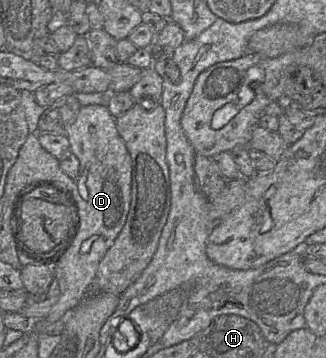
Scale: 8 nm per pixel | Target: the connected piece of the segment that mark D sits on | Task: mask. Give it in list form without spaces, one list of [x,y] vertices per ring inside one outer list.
[[[105,105],[81,106],[66,134],[70,152],[79,160],[79,174],[71,194],[77,203],[80,227],[69,250],[53,267],[60,296],[45,317],[48,322],[65,319],[79,302],[90,295],[98,266],[121,232],[131,201],[132,160],[119,135],[114,118]]]

